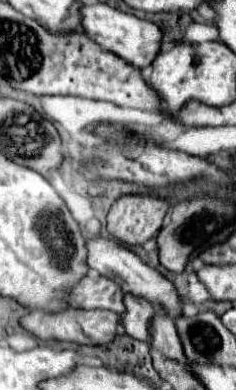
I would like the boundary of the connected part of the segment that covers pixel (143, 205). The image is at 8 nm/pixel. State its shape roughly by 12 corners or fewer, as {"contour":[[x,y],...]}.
{"contour":[[123,197],[107,231],[127,245],[157,235],[169,203]]}

